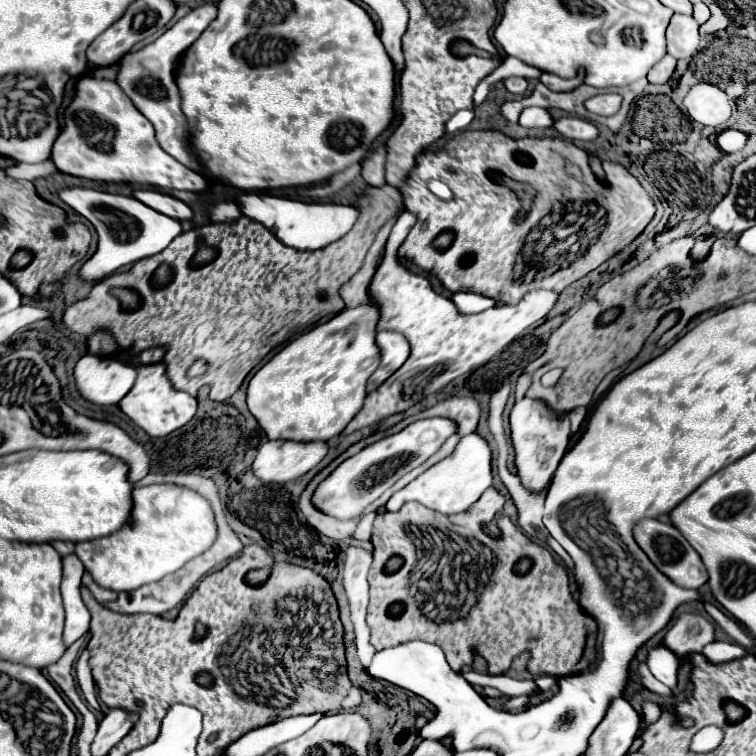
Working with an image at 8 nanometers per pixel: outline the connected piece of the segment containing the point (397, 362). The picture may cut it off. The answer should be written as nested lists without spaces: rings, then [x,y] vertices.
[[[379,331],[375,343],[381,351],[381,365],[367,381],[367,391],[375,391],[387,377],[391,377],[409,357],[409,343],[401,333]]]

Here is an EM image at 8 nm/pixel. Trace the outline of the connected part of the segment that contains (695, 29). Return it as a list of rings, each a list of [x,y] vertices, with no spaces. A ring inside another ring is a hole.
[[[673,15],[667,27],[667,53],[691,59],[699,51],[699,23],[691,15]]]

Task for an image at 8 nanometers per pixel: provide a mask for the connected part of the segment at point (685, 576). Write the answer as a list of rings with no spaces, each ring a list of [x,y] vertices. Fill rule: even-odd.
[[[643,519],[633,527],[633,539],[647,553],[651,563],[679,587],[699,589],[703,583],[707,583],[707,571],[699,553],[695,553],[689,541],[671,523],[661,523],[657,519]]]

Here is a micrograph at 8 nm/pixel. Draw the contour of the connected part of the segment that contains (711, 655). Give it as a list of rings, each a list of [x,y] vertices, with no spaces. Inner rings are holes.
[[[713,641],[711,645],[707,645],[703,649],[703,655],[711,661],[711,663],[725,663],[725,661],[733,661],[743,657],[747,651],[735,643],[727,643],[727,641]]]

